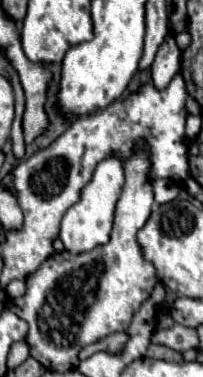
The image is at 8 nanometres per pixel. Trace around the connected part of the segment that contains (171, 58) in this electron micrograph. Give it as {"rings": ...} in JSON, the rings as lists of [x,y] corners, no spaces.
{"rings":[[[166,36],[164,44],[158,48],[158,54],[154,58],[154,64],[150,68],[152,82],[158,90],[166,88],[176,72],[180,72],[180,48],[174,40],[174,36]]]}

